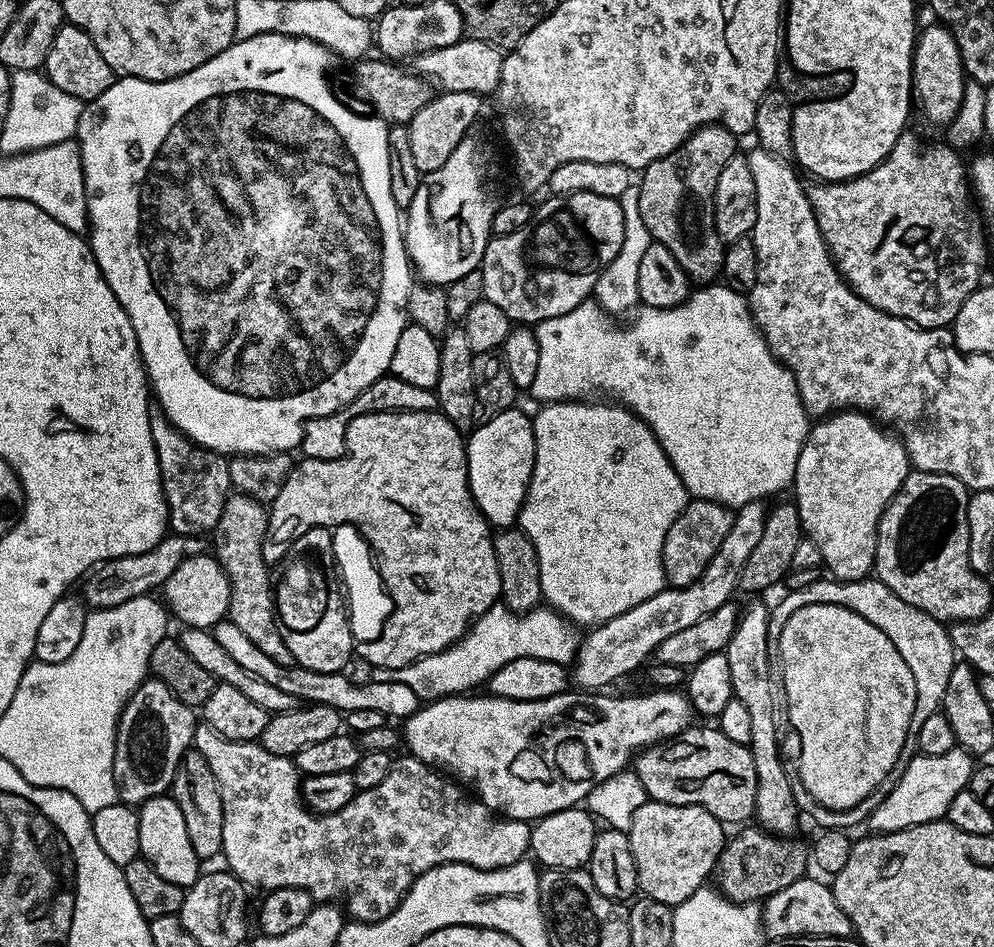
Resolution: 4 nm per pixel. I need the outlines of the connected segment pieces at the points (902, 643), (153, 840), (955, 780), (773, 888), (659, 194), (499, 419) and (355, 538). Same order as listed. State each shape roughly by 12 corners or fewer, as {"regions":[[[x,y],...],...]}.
{"regions":[[[822,578],[808,596],[848,600],[892,637],[916,676],[917,717],[941,711],[958,662],[949,629],[879,578]],[[171,795],[139,805],[140,856],[174,886],[202,875]],[[972,753],[913,756],[868,816],[869,833],[945,819]],[[744,826],[725,843],[715,887],[763,902],[805,879],[807,843]],[[691,132],[642,169],[638,210],[692,282],[715,281],[726,242],[714,190],[738,138]],[[513,406],[466,440],[468,485],[511,528],[534,470],[532,416]],[[353,524],[332,545],[353,639],[381,636],[392,599]]]}

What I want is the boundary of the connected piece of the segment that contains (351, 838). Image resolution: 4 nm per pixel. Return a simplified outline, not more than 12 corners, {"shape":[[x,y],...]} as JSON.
{"shape":[[197,727],[245,886],[386,918],[434,866],[532,824],[411,754],[313,812],[295,759]]}

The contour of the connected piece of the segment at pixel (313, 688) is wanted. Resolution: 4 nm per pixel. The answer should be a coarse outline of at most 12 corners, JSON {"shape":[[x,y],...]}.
{"shape":[[227,618],[211,628],[226,654],[296,701],[403,722],[422,706],[402,682],[365,684],[262,654]]}

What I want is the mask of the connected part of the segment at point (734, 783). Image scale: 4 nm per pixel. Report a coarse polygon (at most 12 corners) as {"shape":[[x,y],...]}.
{"shape":[[693,726],[645,748],[649,800],[702,806],[725,826],[755,817],[752,749]]}

